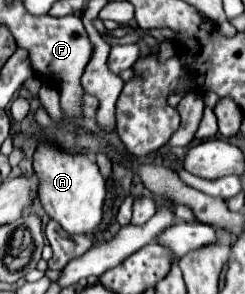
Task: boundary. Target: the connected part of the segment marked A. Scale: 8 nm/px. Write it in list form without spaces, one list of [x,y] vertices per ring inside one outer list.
[[[39,144],[33,160],[33,170],[41,178],[39,184],[39,200],[45,212],[63,226],[69,234],[89,234],[97,232],[97,224],[103,222],[103,208],[107,198],[107,180],[101,176],[99,166],[87,158],[77,154],[65,154],[49,144]]]

